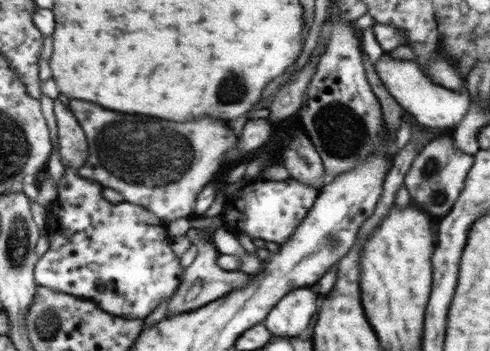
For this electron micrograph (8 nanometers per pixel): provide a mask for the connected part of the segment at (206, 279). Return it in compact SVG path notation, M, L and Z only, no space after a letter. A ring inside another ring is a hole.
M189 230L186 233L191 239L191 244L197 246L197 256L195 260L184 271L179 289L176 290L175 296L169 300L169 314L167 316L181 313L192 313L218 298L224 297L225 294L233 293L249 285L250 276L247 273L241 274L240 271L227 271L219 265L220 253L214 244L211 235L206 235L201 230Z

